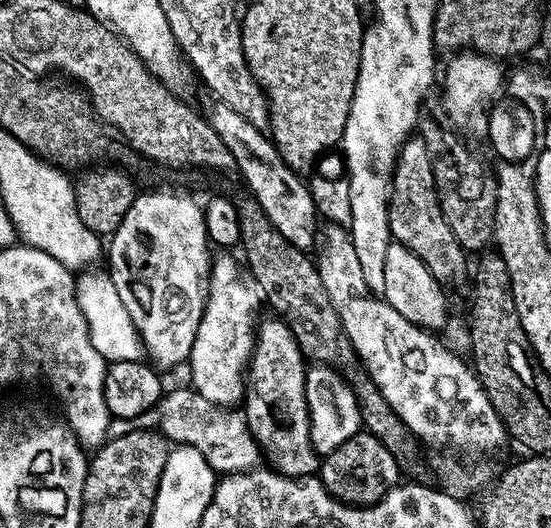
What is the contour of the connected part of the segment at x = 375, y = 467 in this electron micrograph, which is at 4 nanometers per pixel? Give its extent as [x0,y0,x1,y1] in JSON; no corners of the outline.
[319,432,402,506]

